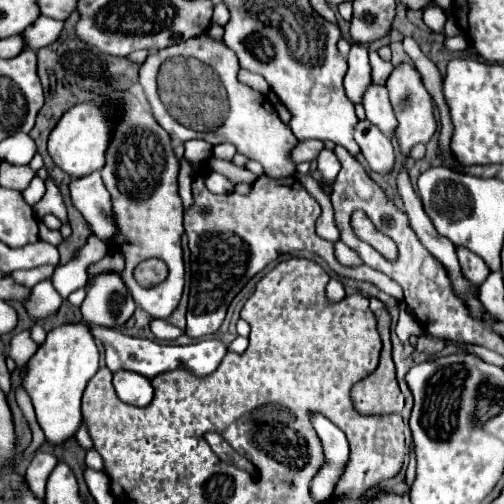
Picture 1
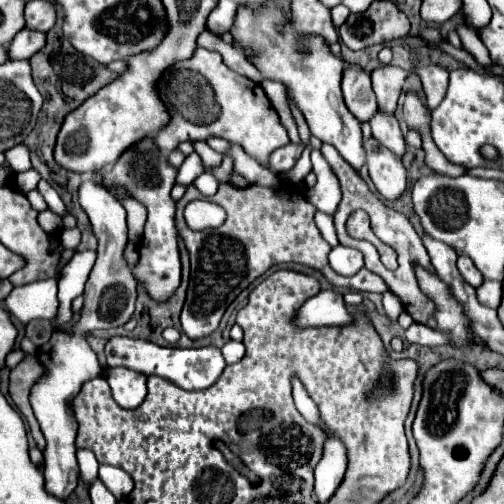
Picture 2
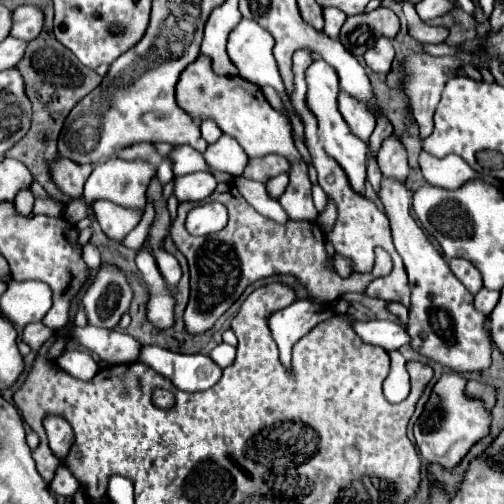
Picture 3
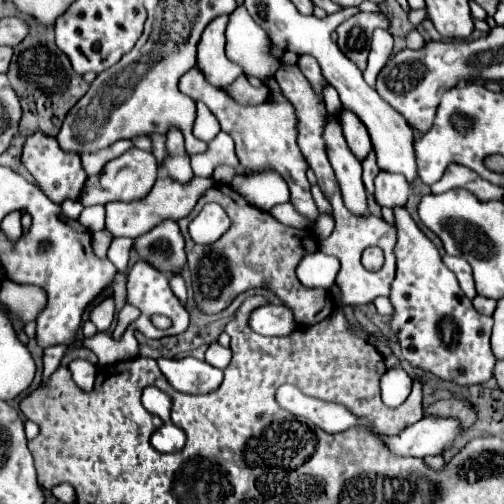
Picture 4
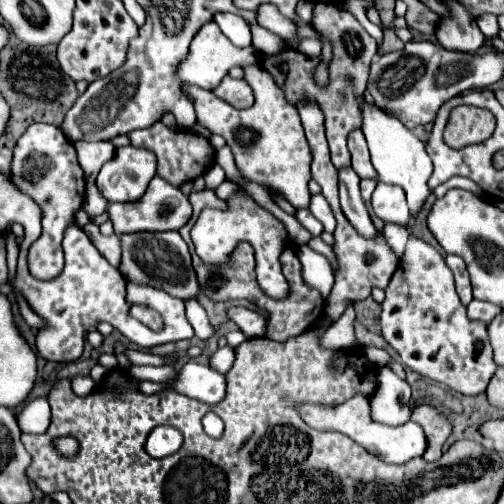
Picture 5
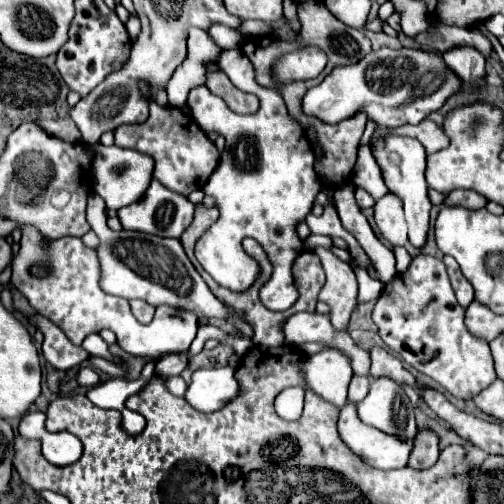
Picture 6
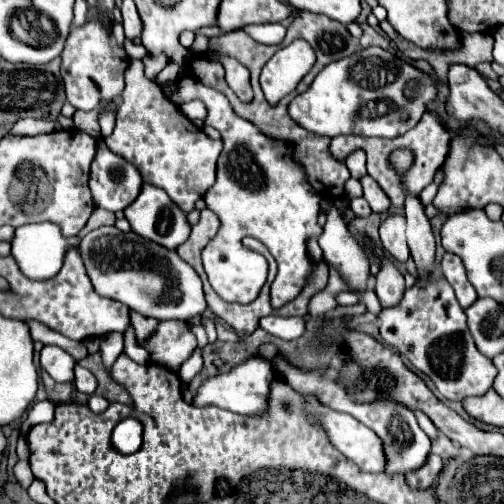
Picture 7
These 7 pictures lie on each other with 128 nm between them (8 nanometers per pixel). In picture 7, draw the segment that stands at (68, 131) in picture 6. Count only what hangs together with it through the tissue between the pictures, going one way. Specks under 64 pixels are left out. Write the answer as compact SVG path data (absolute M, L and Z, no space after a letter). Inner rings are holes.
M22 118L12 128L14 134L26 134L26 136L48 134L48 132L56 132L56 130L62 130L62 126L58 122L52 122L52 120L36 120L36 118Z

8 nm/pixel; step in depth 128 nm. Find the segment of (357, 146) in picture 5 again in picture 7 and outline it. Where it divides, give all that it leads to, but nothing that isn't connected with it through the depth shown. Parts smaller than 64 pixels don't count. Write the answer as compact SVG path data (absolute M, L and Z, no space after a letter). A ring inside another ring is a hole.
M368 174L360 180L362 188L364 188L364 198L368 200L370 208L378 214L386 214L390 208L390 200L388 196L384 196L384 190L376 184L376 180L372 180Z

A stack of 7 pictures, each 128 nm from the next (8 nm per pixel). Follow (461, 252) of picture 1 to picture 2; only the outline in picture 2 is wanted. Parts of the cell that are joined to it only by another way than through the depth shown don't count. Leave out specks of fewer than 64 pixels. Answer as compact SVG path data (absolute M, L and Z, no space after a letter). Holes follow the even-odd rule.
M460 256L460 258L458 258L458 270L460 270L462 278L464 278L470 286L474 286L474 288L478 288L478 286L484 282L480 270L474 266L474 262L472 262L468 256Z

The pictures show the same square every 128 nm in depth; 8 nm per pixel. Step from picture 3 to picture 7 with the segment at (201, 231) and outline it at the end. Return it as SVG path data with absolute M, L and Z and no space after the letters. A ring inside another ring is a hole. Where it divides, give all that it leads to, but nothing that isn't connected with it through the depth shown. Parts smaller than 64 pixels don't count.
M294 40L292 44L280 48L260 74L266 100L276 106L280 98L290 94L298 86L298 82L310 72L314 62L316 54L306 40ZM217 56L216 59L222 63L224 70L226 70L226 82L234 90L234 94L244 102L250 102L250 98L252 98L250 72L236 58ZM194 76L178 82L178 92L170 98L174 104L200 100L206 106L204 124L222 134L224 150L218 158L216 182L204 194L206 206L220 218L218 234L204 246L202 262L212 288L226 300L226 252L240 248L244 236L260 240L278 262L278 274L270 286L270 304L282 308L292 302L304 288L312 272L312 260L306 252L306 240L320 236L322 228L316 218L320 212L320 194L314 192L304 168L292 158L292 144L272 140L260 128L228 108L228 98L212 90Z

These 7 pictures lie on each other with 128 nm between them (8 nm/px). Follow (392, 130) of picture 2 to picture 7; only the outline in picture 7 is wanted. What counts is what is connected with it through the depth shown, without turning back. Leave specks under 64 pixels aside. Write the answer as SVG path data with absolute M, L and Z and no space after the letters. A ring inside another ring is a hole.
M388 214L380 224L382 248L398 262L406 262L410 256L406 244L406 220L400 214Z

